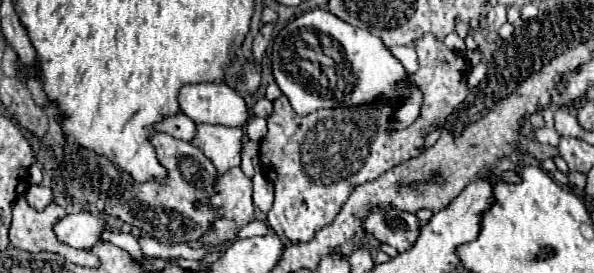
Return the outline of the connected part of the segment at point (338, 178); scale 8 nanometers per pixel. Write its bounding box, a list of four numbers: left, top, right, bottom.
[260,33,470,241]

